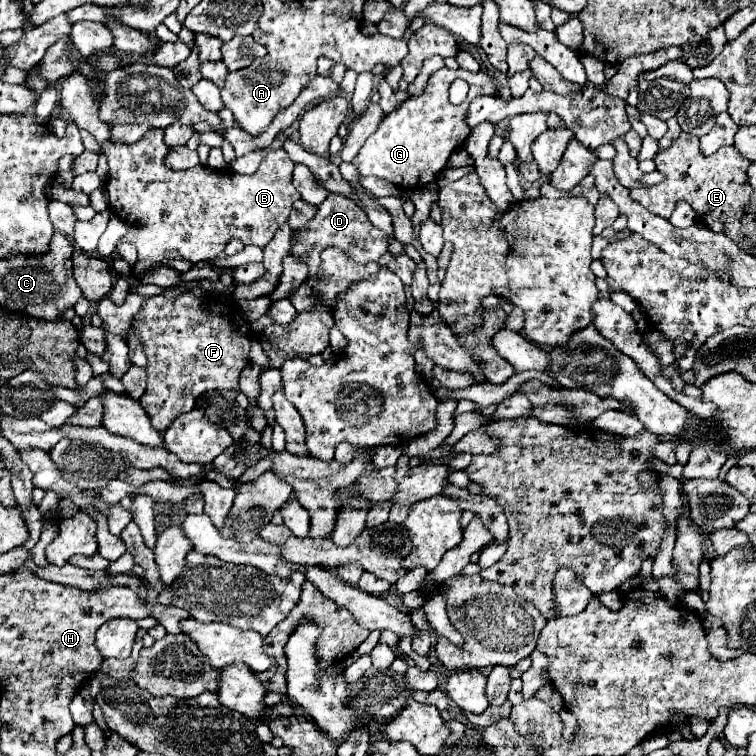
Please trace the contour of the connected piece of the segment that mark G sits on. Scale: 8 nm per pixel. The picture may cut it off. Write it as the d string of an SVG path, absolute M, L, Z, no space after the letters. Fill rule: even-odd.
M443 66L441 70L429 76L423 94L409 96L405 102L401 102L391 114L387 114L381 120L377 132L367 138L367 142L355 156L353 164L357 166L361 176L377 176L387 182L393 182L403 190L427 186L431 180L439 176L439 172L447 164L447 156L451 156L451 150L459 148L469 136L471 126L465 122L469 104L477 96L493 96L495 92L497 92L497 84L493 76L489 76L485 70L473 74L463 68L451 70ZM457 78L469 82L469 94L463 104L453 106L449 102L447 90L451 82Z

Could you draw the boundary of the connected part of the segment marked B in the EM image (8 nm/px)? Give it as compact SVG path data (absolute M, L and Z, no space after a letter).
M77 72L67 76L61 82L59 106L73 116L79 129L95 134L97 142L103 144L109 162L109 180L105 182L109 206L119 218L131 224L125 240L133 242L139 252L139 260L133 266L137 278L167 264L165 256L169 252L177 252L197 264L219 256L233 238L263 248L277 228L287 222L291 204L301 196L291 184L293 162L285 150L269 152L253 176L241 176L237 172L227 174L225 170L217 172L207 166L195 166L187 172L167 172L167 168L163 168L163 152L155 150L155 144L165 144L163 128L151 128L143 140L131 146L107 144L109 134L107 126L97 116L97 104L91 96L93 86L91 80Z

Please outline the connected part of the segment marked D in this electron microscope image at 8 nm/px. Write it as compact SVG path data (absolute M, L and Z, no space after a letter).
M329 192L329 196L321 202L317 216L313 218L311 224L299 228L291 240L291 256L305 260L309 266L309 276L317 276L319 272L319 254L325 248L339 248L343 250L353 262L357 264L369 264L369 262L379 262L383 254L387 254L389 240L393 236L383 236L383 232L371 224L367 214L349 198Z

